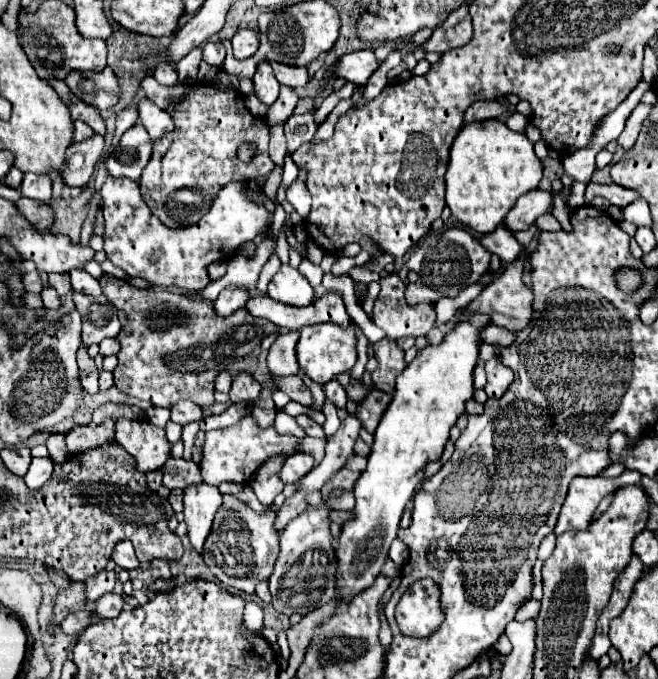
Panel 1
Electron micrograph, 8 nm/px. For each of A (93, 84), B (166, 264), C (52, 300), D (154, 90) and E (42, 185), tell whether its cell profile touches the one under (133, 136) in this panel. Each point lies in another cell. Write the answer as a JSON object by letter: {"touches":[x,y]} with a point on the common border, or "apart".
{"A":"apart","B":{"touches":[123,177]},"C":"apart","D":"apart","E":"apart"}

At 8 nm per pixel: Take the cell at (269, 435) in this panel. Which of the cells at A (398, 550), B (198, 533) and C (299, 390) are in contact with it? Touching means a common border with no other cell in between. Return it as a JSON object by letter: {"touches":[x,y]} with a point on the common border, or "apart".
{"A":"apart","B":{"touches":[209,483]},"C":"apart"}

